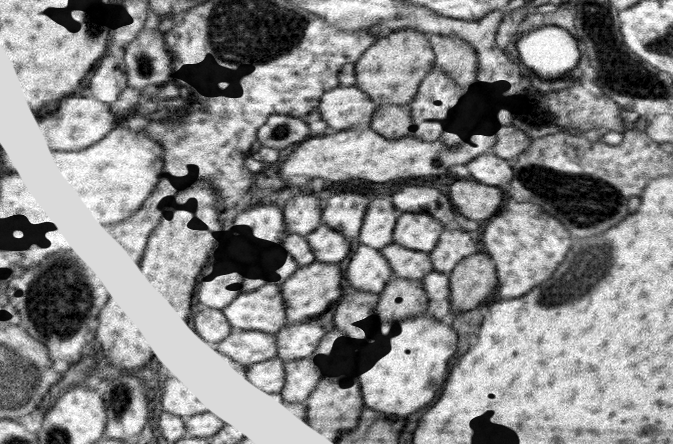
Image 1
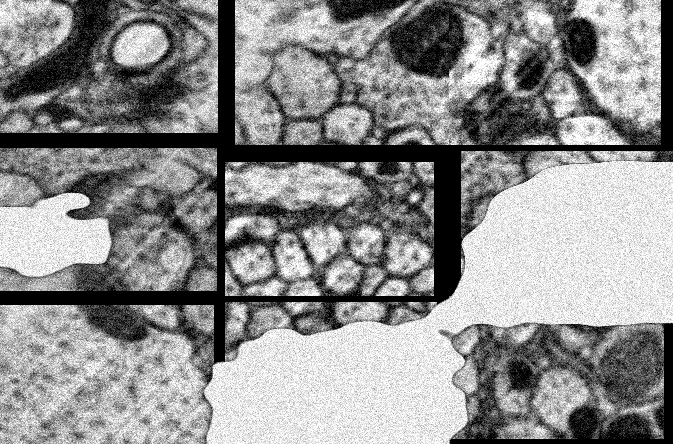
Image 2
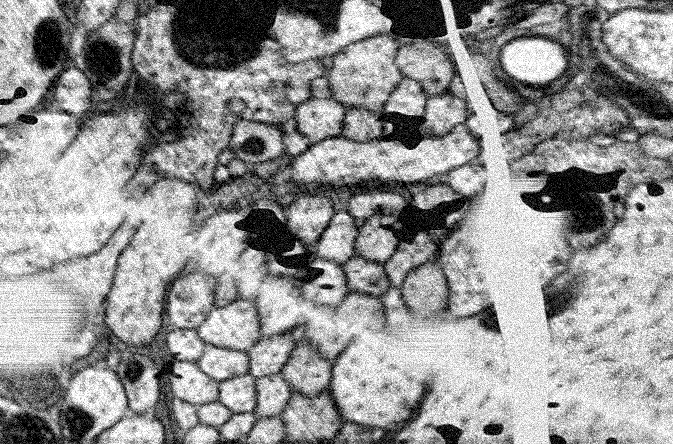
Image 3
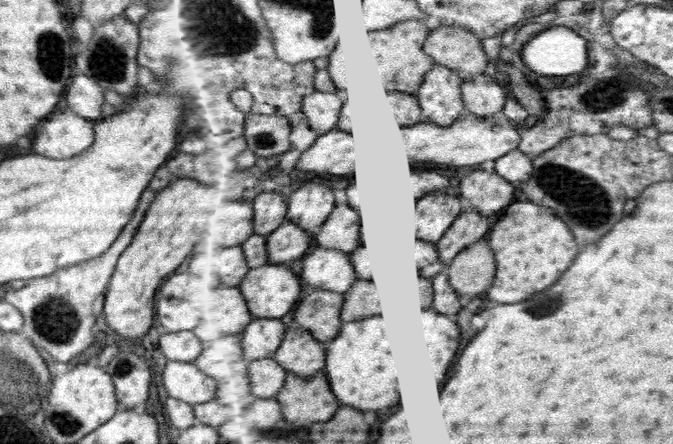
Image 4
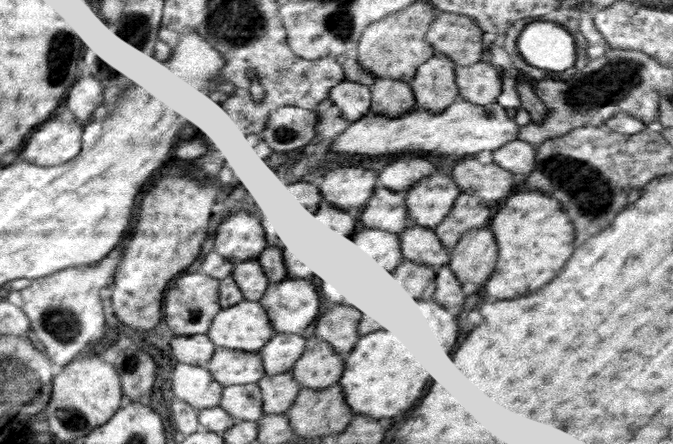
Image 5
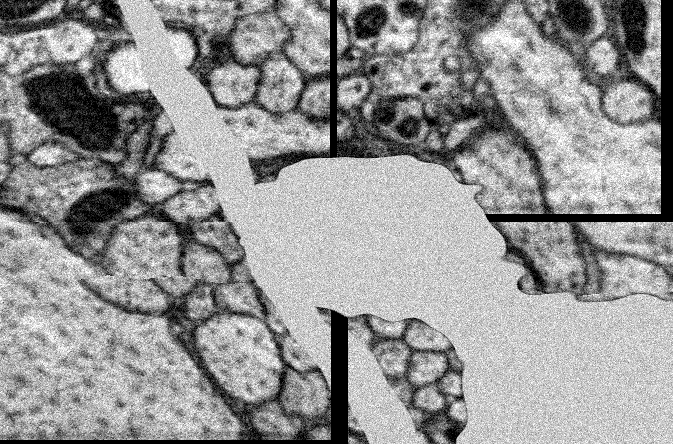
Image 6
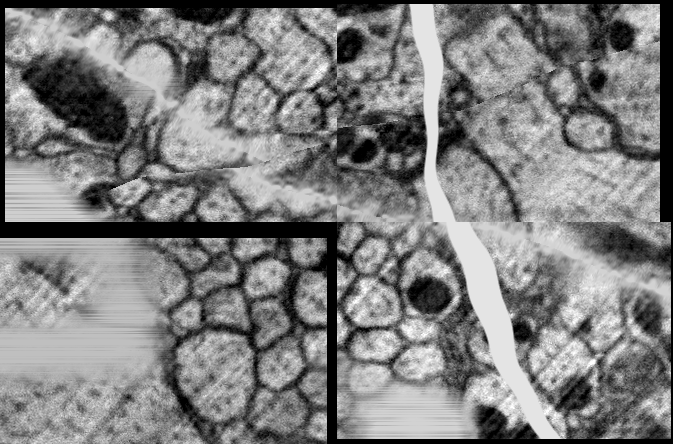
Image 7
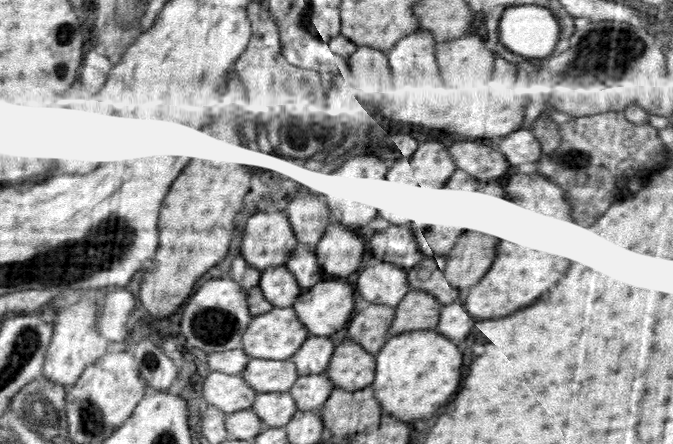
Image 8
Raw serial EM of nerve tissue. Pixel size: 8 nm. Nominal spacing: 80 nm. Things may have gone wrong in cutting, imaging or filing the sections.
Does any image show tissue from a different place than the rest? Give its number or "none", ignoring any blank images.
none

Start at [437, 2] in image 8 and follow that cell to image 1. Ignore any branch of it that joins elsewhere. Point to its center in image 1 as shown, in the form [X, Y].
[453, 55]

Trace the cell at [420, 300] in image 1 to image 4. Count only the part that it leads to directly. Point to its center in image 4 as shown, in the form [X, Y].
[367, 298]

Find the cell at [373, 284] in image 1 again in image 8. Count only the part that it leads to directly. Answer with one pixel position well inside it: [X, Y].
[381, 283]

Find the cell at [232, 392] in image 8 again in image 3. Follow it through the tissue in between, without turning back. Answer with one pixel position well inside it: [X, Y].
[189, 383]

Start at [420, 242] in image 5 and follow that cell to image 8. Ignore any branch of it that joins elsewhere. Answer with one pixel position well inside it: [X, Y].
[425, 276]

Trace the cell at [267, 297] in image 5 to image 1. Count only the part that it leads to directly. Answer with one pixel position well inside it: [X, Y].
[313, 290]

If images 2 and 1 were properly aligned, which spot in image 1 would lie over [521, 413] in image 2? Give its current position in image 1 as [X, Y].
[119, 427]

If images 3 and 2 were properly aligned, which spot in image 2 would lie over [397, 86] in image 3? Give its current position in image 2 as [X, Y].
[268, 89]

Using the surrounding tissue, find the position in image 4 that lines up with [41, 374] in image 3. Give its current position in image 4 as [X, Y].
[29, 379]

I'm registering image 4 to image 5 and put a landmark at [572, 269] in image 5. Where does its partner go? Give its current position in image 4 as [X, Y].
[578, 272]

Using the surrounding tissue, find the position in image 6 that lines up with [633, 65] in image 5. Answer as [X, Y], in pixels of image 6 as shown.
[49, 88]

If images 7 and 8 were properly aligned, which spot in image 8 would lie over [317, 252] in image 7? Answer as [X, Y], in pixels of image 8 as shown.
[327, 264]

